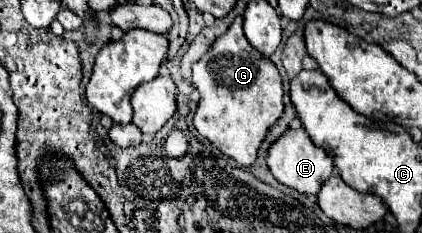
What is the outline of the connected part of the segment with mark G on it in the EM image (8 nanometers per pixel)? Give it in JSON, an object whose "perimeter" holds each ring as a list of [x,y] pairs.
{"perimeter":[[[237,17],[227,33],[193,65],[193,87],[201,93],[193,119],[199,135],[213,143],[223,155],[235,159],[239,167],[253,165],[259,145],[283,115],[285,105],[281,75],[271,59],[247,43],[241,17]]]}

